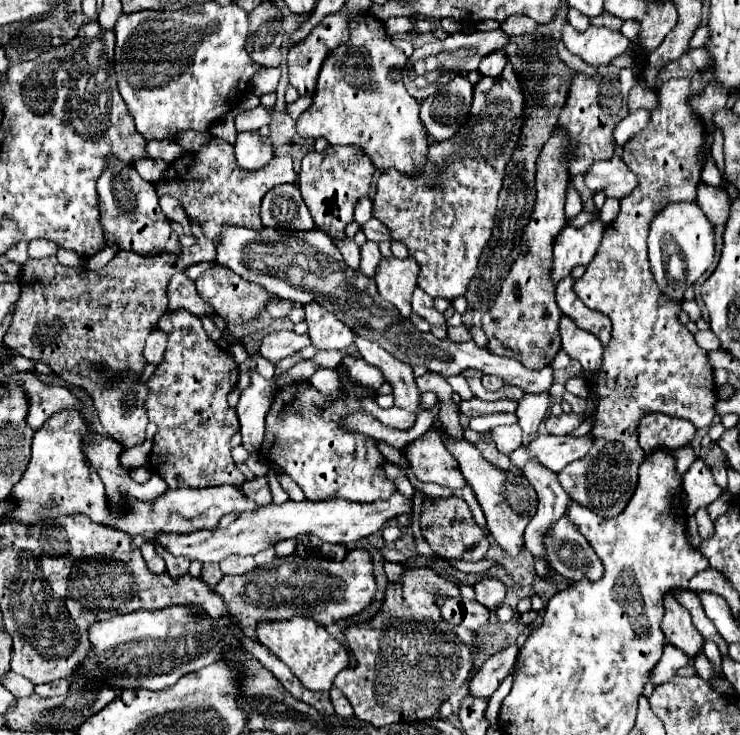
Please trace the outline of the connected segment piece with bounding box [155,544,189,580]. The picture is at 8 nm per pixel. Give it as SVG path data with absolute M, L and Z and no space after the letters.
M155 544L155 550L157 550L157 554L165 560L169 576L173 576L173 578L177 580L177 576L185 576L185 574L187 574L187 570L189 570L189 560L177 558L177 556L173 556L171 552L165 552L165 548L161 548L159 544Z

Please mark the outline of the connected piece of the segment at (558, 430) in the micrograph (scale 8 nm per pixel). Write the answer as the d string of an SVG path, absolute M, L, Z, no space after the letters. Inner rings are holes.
M569 412L569 414L561 414L561 416L549 416L545 420L545 426L547 426L547 432L549 434L569 434L573 432L583 420L583 414L575 414L575 412Z

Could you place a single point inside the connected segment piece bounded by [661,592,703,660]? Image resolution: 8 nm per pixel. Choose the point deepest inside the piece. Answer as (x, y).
(677, 626)

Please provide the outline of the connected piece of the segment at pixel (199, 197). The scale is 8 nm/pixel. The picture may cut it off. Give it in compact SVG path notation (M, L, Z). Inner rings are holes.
M211 138L205 146L201 146L201 150L185 152L175 162L171 162L165 176L153 184L157 188L157 196L169 194L177 198L189 222L199 224L203 236L215 242L219 240L221 228L225 224L261 230L263 224L259 216L259 204L263 196L277 184L293 184L295 180L297 174L289 156L275 156L269 164L265 164L265 168L249 172L237 164L233 156L233 146L229 142L221 138Z

